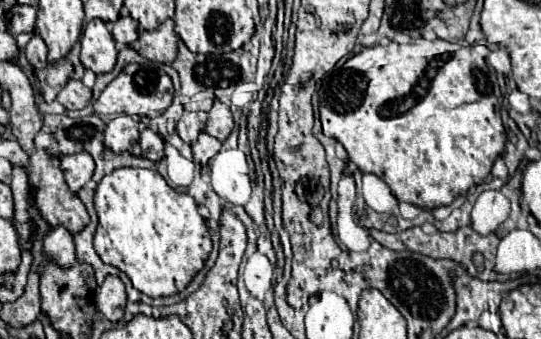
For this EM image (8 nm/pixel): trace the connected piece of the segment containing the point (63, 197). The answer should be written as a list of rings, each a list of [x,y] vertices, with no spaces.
[[[44,149],[36,151],[34,155],[30,155],[30,167],[28,167],[28,179],[32,185],[38,187],[38,193],[36,193],[36,205],[42,213],[42,217],[52,225],[64,225],[70,233],[76,233],[80,231],[86,223],[88,223],[88,213],[86,213],[86,207],[82,205],[82,201],[68,191],[68,185],[64,181],[64,175],[62,175],[62,169],[60,169],[60,161],[58,157],[48,157]]]

